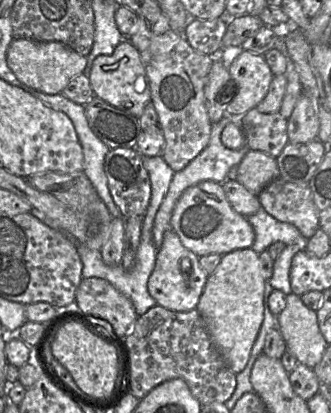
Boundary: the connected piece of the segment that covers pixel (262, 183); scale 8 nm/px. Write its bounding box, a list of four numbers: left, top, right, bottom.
[236,150,280,196]

